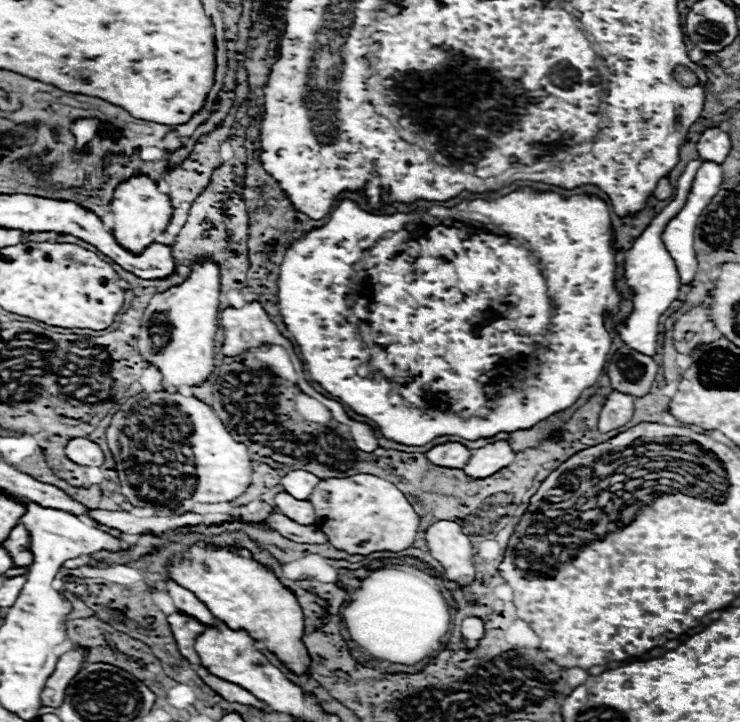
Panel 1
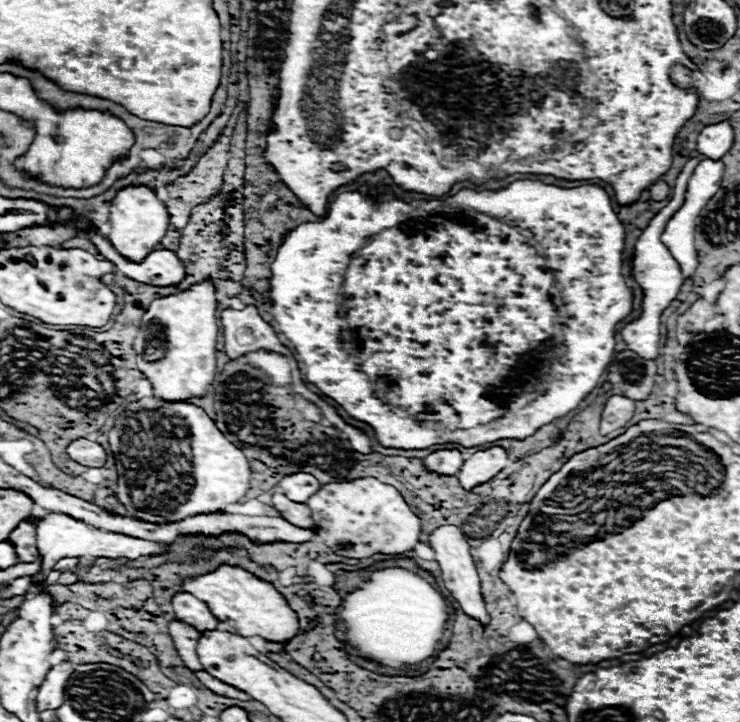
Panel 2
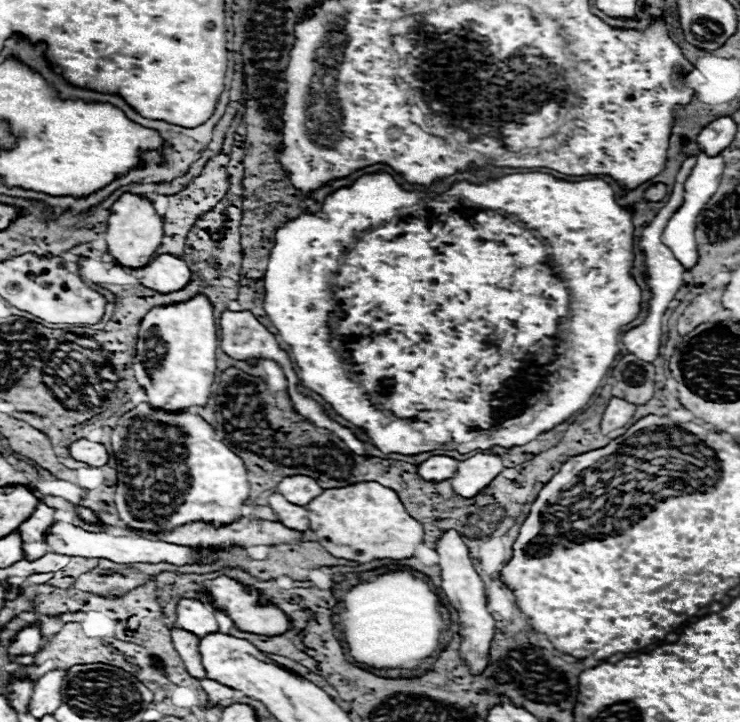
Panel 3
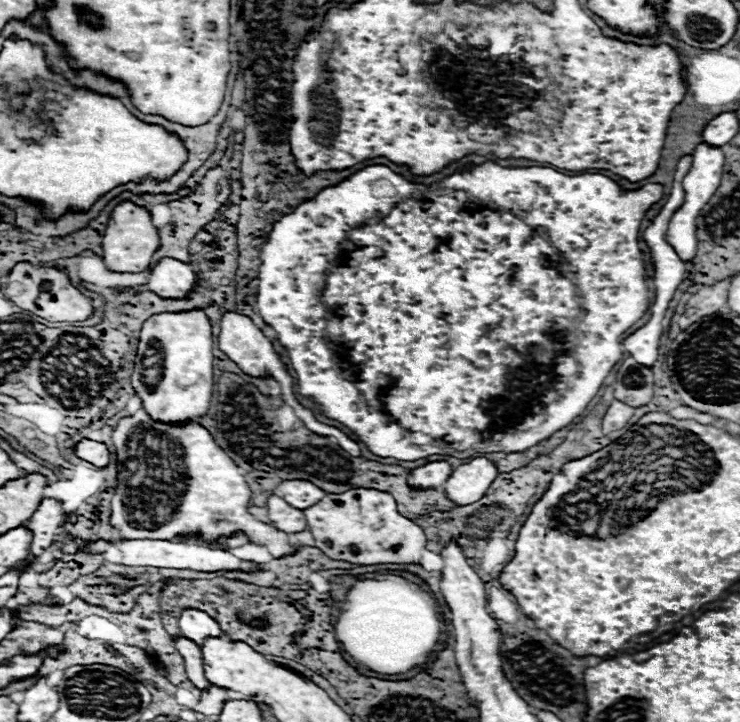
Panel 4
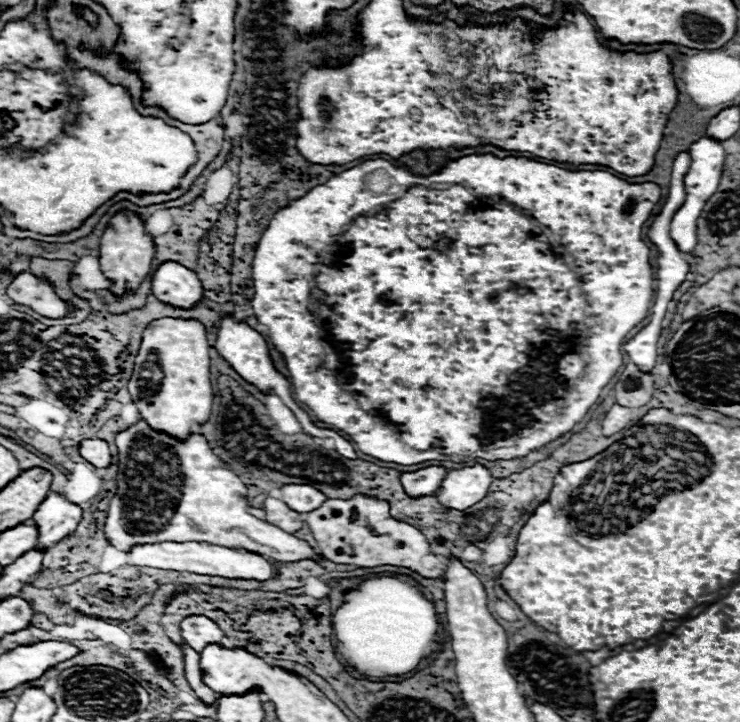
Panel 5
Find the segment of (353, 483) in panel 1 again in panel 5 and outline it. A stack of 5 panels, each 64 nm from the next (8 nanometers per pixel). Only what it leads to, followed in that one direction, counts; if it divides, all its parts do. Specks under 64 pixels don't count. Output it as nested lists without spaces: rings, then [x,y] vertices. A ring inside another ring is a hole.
[[[354,496],[352,500],[326,500],[318,510],[306,514],[306,522],[318,542],[318,552],[336,564],[356,566],[400,566],[418,572],[424,578],[444,580],[446,570],[426,568],[424,556],[432,554],[424,534],[406,522],[398,522],[388,514],[388,502]]]

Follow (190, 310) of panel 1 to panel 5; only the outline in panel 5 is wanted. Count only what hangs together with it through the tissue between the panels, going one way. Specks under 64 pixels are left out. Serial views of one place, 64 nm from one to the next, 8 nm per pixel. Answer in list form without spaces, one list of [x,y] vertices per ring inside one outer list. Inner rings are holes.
[[[160,318],[148,324],[136,356],[134,374],[128,382],[128,394],[136,404],[140,418],[172,438],[188,438],[194,426],[208,422],[212,412],[212,382],[206,330],[196,320]]]

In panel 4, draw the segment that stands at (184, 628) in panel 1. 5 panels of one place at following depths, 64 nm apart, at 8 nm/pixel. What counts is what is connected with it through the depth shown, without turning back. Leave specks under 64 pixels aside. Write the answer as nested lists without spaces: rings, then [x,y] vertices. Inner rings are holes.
[[[180,636],[180,638],[176,640],[176,648],[178,648],[178,652],[180,652],[182,658],[184,658],[186,674],[188,674],[188,678],[190,678],[190,682],[192,682],[198,690],[206,690],[210,684],[208,684],[208,680],[204,678],[200,648],[198,648],[192,640],[188,640],[188,638],[184,638],[184,636]]]

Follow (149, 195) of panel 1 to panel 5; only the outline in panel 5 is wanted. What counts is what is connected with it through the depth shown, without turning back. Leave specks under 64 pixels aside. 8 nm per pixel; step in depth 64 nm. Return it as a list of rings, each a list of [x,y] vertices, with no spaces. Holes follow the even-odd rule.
[[[118,212],[104,236],[102,236],[102,244],[100,244],[100,270],[102,274],[112,282],[110,284],[110,292],[116,298],[122,298],[124,294],[138,290],[138,286],[144,282],[144,278],[150,272],[150,264],[152,264],[152,256],[154,256],[154,242],[150,240],[150,236],[144,230],[144,222],[130,214],[130,212]]]

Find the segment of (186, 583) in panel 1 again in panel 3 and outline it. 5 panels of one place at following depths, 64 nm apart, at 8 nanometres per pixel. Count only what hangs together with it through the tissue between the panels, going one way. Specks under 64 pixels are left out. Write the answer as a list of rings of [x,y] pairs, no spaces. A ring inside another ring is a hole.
[[[216,578],[206,582],[206,588],[214,598],[214,606],[226,610],[234,624],[244,632],[274,636],[288,628],[288,622],[278,608],[256,606],[256,592],[244,592],[236,580]]]

